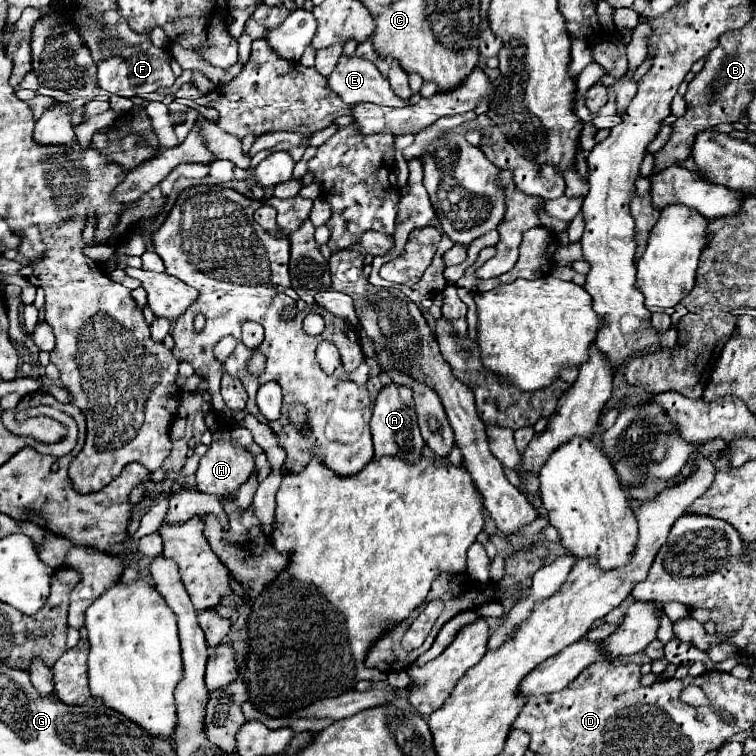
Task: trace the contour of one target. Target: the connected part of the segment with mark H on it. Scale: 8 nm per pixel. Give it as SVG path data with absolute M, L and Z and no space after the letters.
M217 430L213 432L213 442L209 446L209 452L201 458L199 462L199 470L197 470L197 490L205 492L205 494L219 494L221 500L227 500L233 496L233 492L237 492L255 472L255 462L253 462L253 454L247 452L245 448L237 448L231 446L231 436L229 430Z

